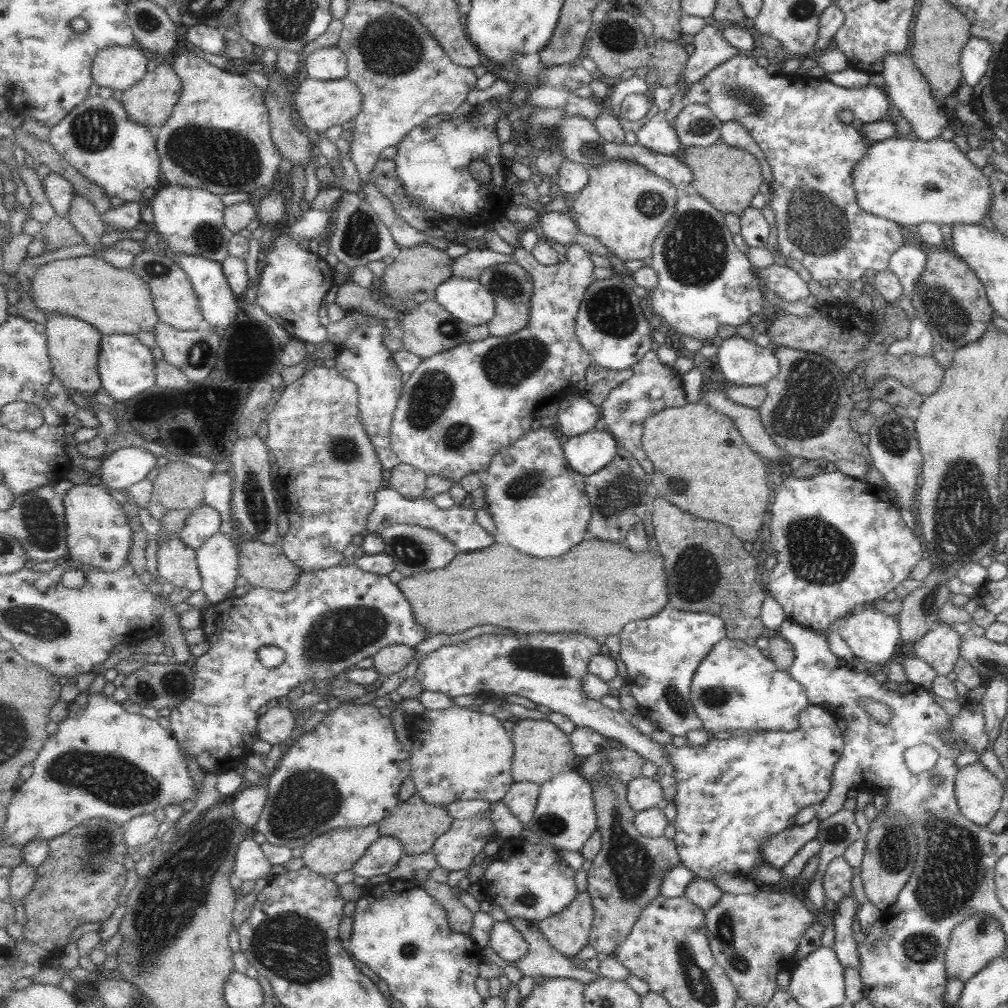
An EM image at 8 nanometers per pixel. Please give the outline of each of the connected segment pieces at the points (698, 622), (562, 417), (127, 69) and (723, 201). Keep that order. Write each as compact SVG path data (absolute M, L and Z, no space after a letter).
M667 607L651 618L630 622L621 631L619 658L626 665L625 684L636 699L639 712L656 721L658 729L685 738L693 729L703 729L693 710L693 674L705 654L726 633L724 622L717 615Z
M574 392L559 402L556 426L562 431L564 439L594 431L594 426L603 418L600 406L596 406L582 392Z
M139 44L109 46L95 58L93 78L99 87L124 91L143 80L149 70L149 60Z
M721 140L707 147L688 147L681 157L693 169L692 186L697 190L697 195L722 213L741 216L749 208L753 194L762 191L766 185L767 178L759 160L755 160L748 151L729 146Z

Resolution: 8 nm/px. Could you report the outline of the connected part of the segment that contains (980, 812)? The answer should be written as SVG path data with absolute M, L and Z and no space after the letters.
M979 761L957 769L954 795L959 812L973 824L986 825L1001 804L1003 785Z

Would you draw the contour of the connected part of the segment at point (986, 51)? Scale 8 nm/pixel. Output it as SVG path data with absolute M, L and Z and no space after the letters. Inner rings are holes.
M969 37L963 46L958 61L961 76L967 86L975 86L985 74L989 58L992 58L990 44L983 39Z

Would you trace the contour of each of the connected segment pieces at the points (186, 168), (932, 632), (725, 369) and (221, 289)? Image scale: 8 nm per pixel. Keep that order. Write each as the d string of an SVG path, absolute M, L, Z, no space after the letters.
M195 52L182 53L173 59L173 66L183 81L184 89L173 114L156 132L161 168L168 184L201 187L219 196L233 192L251 193L257 188L271 186L281 174L279 166L284 156L272 139L266 90L257 88L244 74L233 74L209 64Z
M941 622L929 628L913 647L913 656L929 664L938 675L946 675L953 670L959 657L961 637L955 630Z
M739 335L722 339L714 355L721 376L729 385L763 386L778 372L771 346L757 346L753 339Z
M177 253L173 257L191 279L192 285L197 291L205 319L211 324L211 330L227 329L236 320L242 303L228 283L223 264L215 261L215 259L189 253Z

